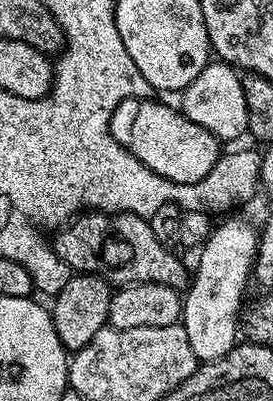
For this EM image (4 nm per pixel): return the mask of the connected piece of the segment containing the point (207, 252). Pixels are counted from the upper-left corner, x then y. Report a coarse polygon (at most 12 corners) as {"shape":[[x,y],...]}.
{"shape":[[224,222],[183,295],[196,359],[237,345],[257,227]]}

